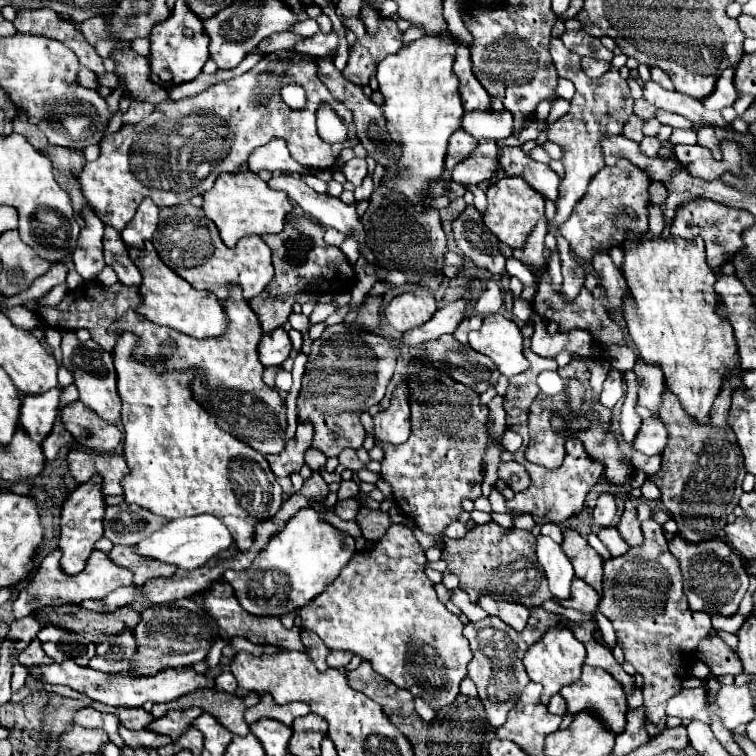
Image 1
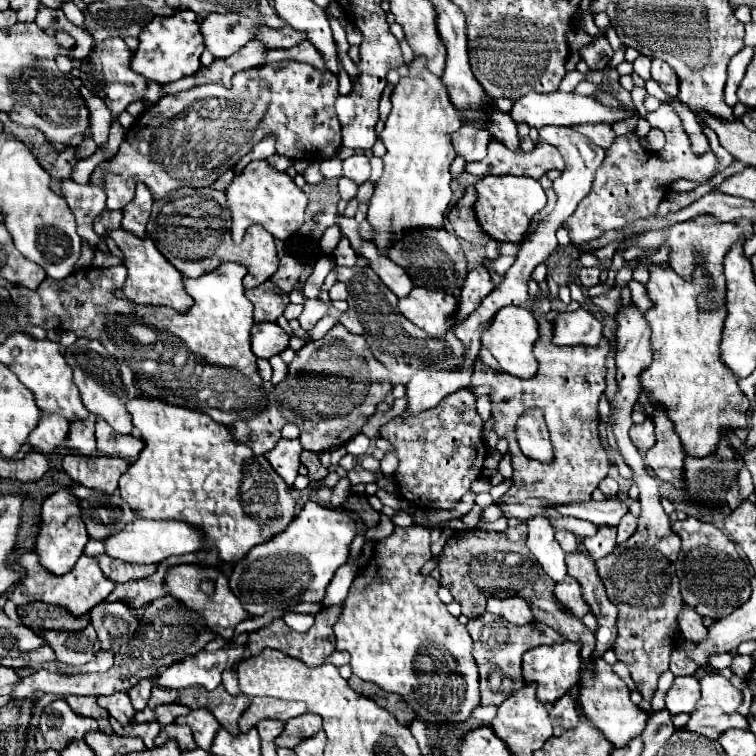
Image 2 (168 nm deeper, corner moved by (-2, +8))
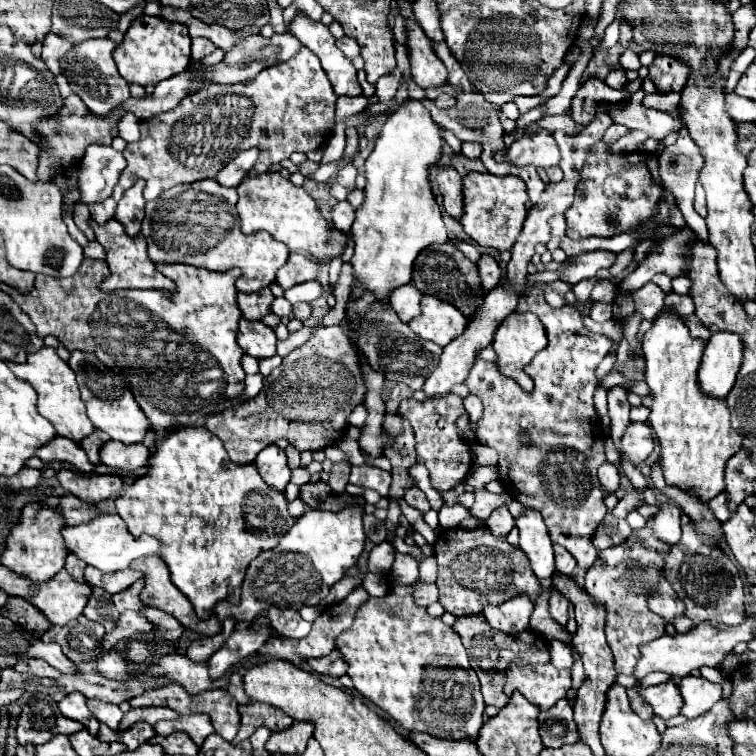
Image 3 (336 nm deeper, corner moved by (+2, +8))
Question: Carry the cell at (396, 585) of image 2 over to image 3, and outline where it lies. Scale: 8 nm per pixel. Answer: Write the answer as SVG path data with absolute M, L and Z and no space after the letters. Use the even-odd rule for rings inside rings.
M390 586L384 598L370 598L362 604L352 628L338 636L336 648L348 662L348 676L352 678L354 688L378 708L388 712L398 726L406 730L420 730L444 740L478 738L486 706L478 676L470 668L460 636L446 626L442 618L432 618L426 608L414 604L412 586Z

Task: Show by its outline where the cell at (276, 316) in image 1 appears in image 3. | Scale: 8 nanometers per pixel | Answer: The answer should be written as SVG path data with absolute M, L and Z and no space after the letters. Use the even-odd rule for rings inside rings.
M264 288L264 290L254 292L254 294L238 292L238 308L242 312L242 318L262 320L262 316L270 312L272 300L274 300L274 296L272 296L270 288Z

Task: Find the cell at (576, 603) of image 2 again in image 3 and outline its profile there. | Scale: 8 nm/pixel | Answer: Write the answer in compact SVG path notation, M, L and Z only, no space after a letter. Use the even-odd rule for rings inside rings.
M552 592L552 598L550 598L550 614L552 614L552 618L554 618L560 626L566 626L568 606L570 606L570 602L568 602L566 598L562 598L558 592Z

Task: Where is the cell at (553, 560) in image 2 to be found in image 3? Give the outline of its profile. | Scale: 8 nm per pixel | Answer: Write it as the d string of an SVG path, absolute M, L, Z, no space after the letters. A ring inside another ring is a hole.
M526 508L518 518L516 526L520 530L520 548L528 556L532 572L538 578L550 578L556 572L552 540L548 528L534 508Z

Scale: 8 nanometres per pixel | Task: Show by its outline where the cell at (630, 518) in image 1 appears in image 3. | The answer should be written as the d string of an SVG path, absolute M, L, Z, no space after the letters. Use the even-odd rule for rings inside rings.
M608 514L602 520L602 524L594 530L592 544L596 546L596 550L606 550L610 546L624 544L630 538L630 534L632 534L632 530L626 520L620 520L620 518L614 518L612 514Z

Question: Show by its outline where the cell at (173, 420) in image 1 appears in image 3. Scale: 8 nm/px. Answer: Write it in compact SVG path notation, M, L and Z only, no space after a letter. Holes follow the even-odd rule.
M184 428L162 434L158 450L150 456L150 472L144 478L136 480L116 500L116 512L126 522L128 532L134 538L150 534L160 540L160 558L170 570L172 584L184 596L188 596L200 620L208 620L212 608L222 600L228 600L232 604L240 602L240 588L250 560L260 556L264 550L276 548L280 538L294 524L288 514L288 502L284 494L268 488L268 484L264 484L262 476L256 472L254 464L232 464L220 438L212 436L212 432L208 432L206 428Z

